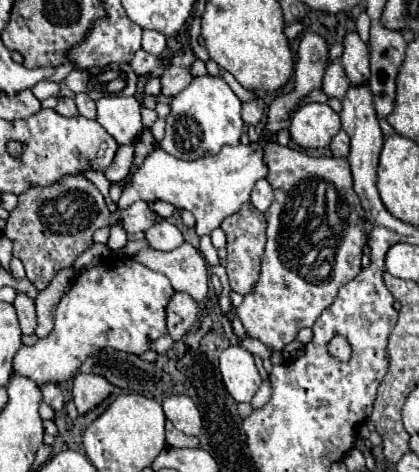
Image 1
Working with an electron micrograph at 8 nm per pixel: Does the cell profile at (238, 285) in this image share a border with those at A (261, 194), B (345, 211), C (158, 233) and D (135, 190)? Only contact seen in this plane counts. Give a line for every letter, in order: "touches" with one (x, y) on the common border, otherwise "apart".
A: touches (256, 208)
B: touches (261, 256)
C: apart
D: touches (234, 213)

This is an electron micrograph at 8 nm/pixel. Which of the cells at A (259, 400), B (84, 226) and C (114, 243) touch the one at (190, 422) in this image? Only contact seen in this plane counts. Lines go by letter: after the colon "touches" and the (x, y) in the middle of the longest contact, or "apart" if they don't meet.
A: apart
B: apart
C: apart

